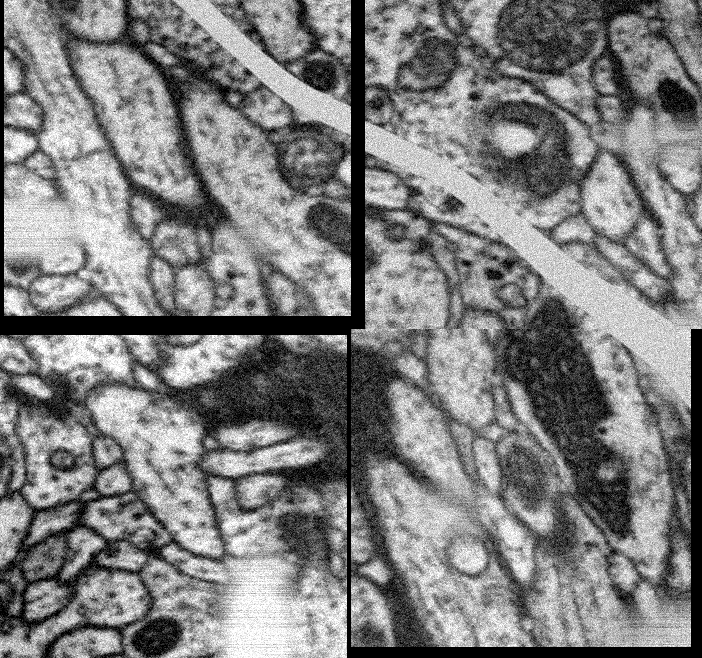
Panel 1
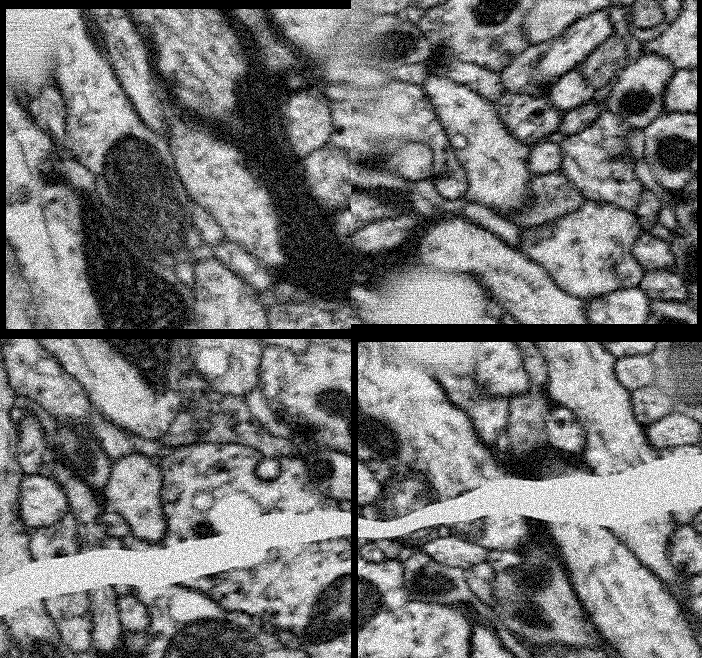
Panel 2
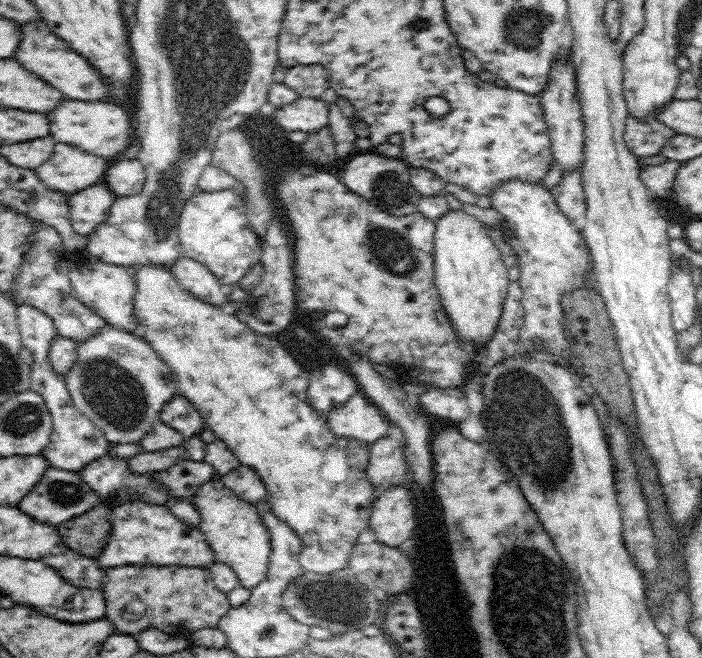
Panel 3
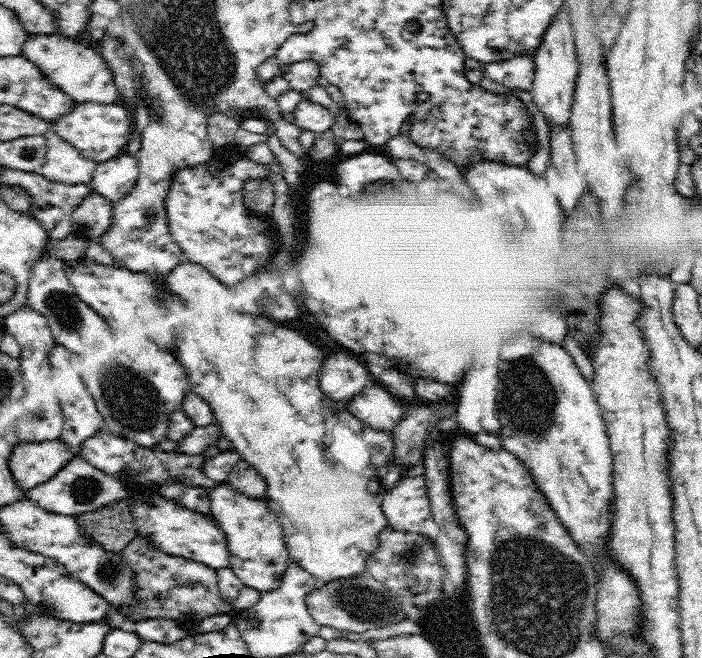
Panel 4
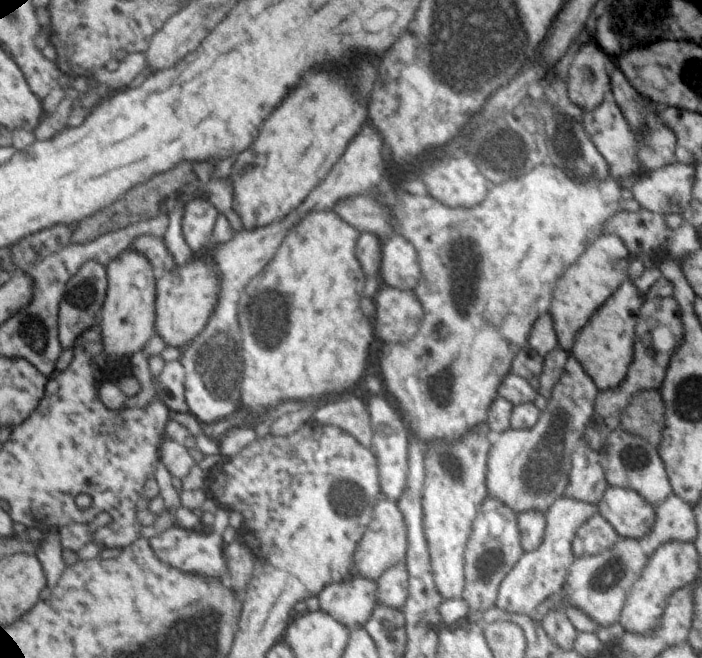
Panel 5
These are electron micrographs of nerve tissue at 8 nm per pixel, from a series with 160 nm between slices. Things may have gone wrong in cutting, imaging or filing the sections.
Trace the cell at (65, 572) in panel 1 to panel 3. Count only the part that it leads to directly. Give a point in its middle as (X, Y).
(111, 478)

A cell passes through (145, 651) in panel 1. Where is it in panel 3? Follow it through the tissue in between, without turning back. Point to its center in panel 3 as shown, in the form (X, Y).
(177, 600)

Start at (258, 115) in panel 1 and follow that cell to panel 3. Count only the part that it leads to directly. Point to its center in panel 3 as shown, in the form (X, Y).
(307, 115)

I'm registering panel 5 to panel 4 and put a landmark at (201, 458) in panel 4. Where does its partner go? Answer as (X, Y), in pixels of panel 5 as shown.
(548, 385)

